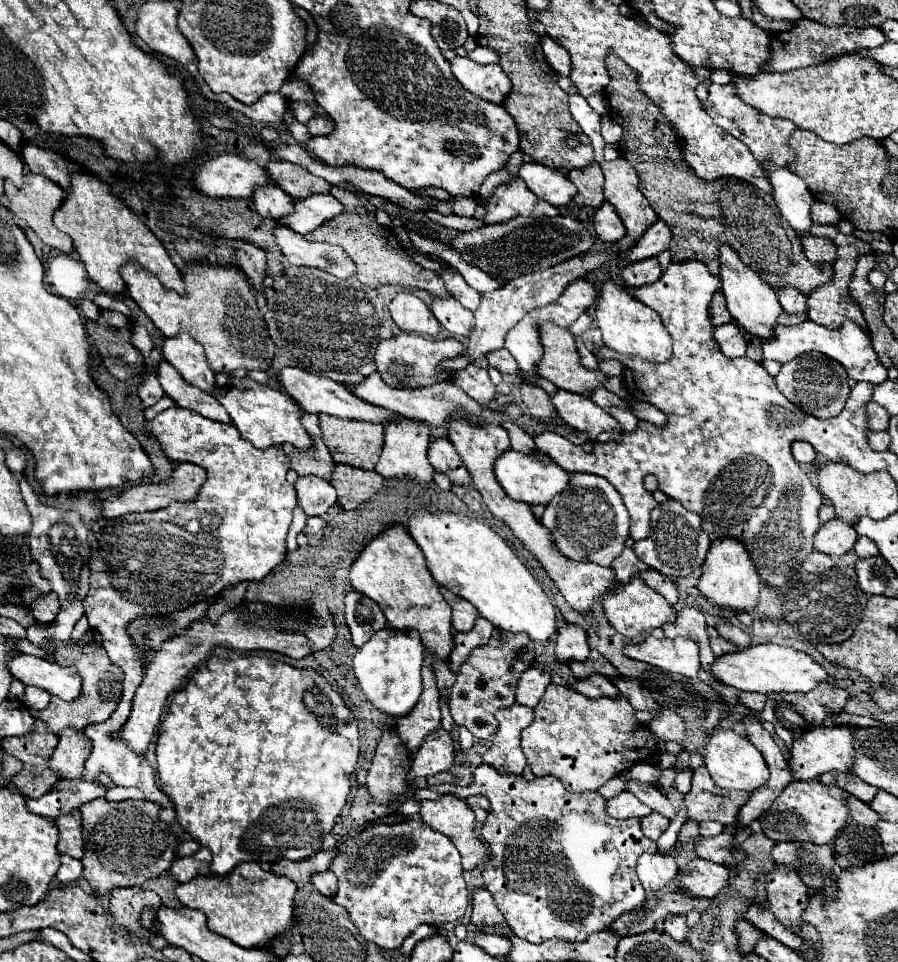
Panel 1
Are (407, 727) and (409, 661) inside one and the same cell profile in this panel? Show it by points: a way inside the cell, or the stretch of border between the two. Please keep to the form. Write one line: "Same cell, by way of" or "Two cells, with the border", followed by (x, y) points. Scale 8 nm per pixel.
Two cells, with the border (394, 722), (397, 718), (405, 717), (414, 708), (414, 705), (418, 704), (418, 699), (423, 689), (421, 670), (423, 664), (427, 662)

